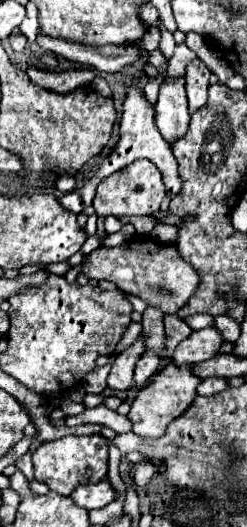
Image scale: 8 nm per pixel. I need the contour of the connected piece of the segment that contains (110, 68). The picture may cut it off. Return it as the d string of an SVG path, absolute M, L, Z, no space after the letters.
M38 32L36 42L54 54L60 54L68 58L70 62L80 62L94 66L102 74L114 74L120 72L124 66L136 62L140 58L136 46L86 46L86 44L76 44L52 36L44 36Z

